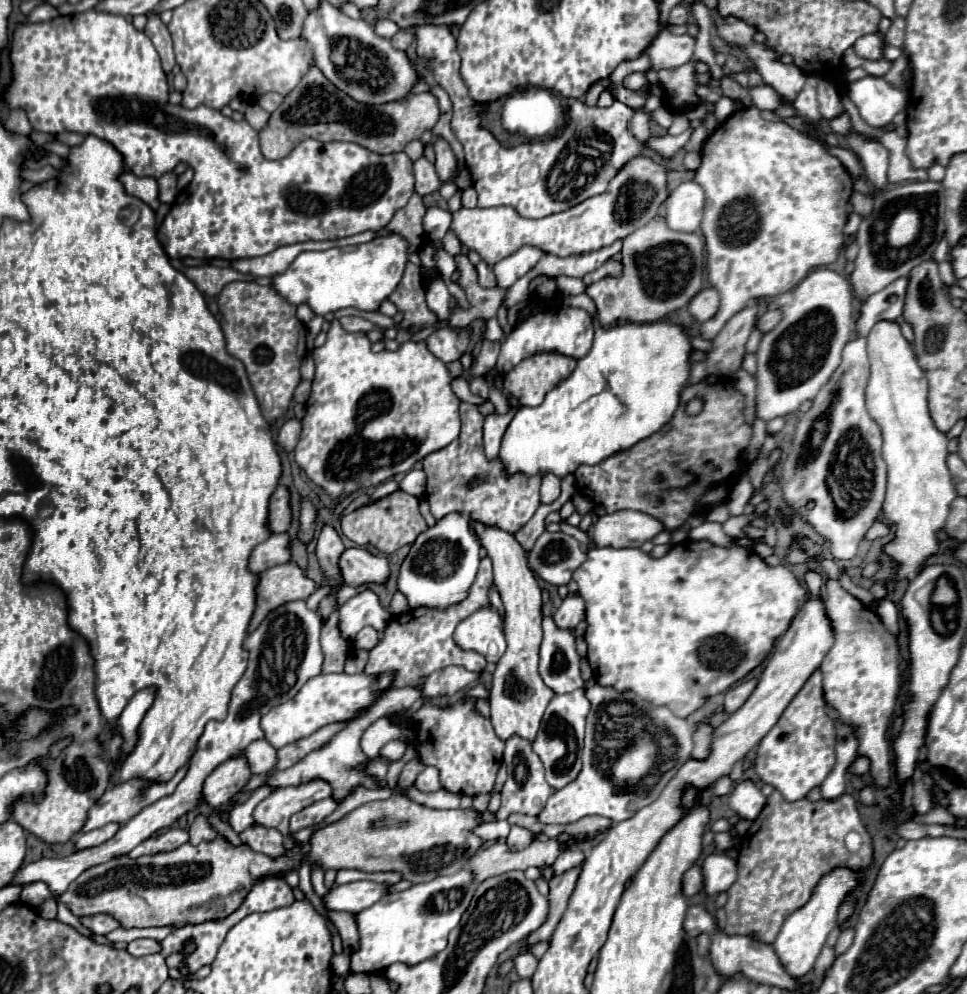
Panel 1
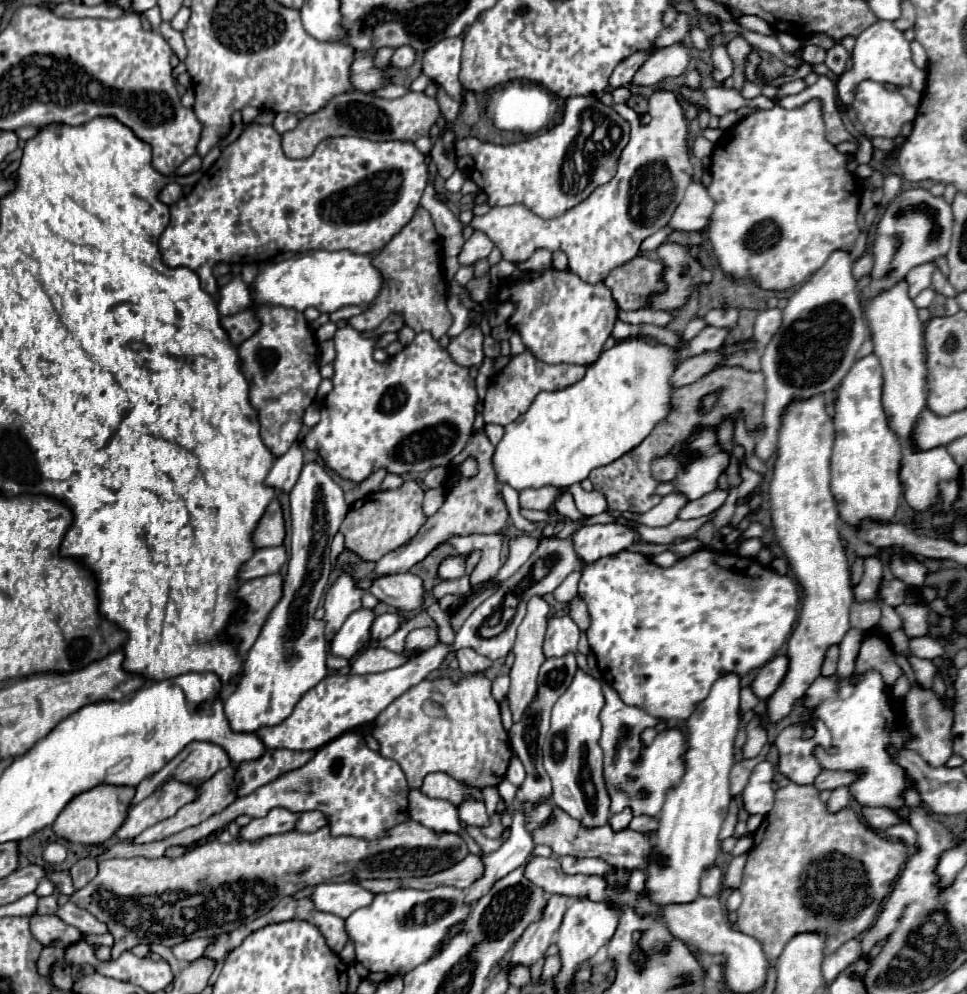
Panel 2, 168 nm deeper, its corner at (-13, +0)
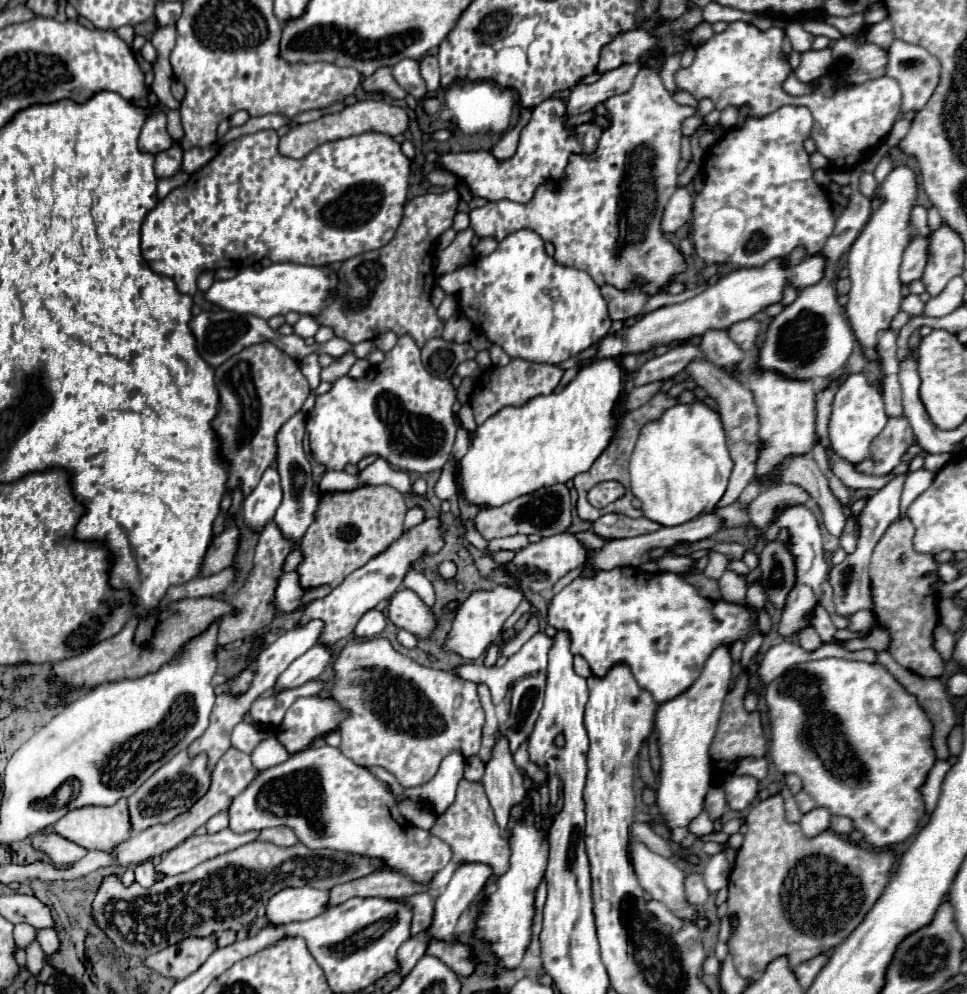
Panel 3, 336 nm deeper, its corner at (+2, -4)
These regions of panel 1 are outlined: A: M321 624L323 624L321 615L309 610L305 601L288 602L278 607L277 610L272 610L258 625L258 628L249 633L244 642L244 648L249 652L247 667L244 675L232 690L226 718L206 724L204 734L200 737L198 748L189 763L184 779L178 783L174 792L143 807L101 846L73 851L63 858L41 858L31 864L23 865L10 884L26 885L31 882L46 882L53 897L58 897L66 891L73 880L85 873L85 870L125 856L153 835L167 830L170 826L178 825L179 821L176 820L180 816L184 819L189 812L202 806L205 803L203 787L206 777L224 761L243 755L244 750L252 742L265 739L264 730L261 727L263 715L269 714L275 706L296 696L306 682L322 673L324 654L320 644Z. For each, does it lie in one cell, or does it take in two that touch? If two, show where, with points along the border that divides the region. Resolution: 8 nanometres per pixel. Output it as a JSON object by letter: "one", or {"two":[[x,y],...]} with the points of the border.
{"A":"one"}

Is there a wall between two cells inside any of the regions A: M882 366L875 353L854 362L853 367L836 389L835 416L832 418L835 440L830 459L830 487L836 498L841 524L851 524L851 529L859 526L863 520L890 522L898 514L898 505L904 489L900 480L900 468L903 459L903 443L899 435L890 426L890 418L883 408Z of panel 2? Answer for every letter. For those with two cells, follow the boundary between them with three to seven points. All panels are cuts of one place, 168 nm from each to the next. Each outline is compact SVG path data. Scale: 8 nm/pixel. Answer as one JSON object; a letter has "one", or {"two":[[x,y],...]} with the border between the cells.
{"A":"one"}

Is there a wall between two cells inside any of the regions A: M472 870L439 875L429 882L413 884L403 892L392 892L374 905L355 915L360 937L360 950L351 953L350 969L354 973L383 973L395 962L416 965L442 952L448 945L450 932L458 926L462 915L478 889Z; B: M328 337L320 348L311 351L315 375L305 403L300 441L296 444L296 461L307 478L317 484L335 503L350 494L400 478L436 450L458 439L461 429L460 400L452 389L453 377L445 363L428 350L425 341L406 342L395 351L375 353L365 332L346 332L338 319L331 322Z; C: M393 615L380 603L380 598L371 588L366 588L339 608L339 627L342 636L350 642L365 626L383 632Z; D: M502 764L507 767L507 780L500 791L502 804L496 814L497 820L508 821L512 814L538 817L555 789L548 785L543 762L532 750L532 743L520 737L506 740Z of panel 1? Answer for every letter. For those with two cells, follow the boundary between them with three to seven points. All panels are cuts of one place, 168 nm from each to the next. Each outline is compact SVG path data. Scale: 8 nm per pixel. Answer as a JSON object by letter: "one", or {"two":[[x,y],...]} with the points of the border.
{"A":"one","B":"one","C":"one","D":"one"}

